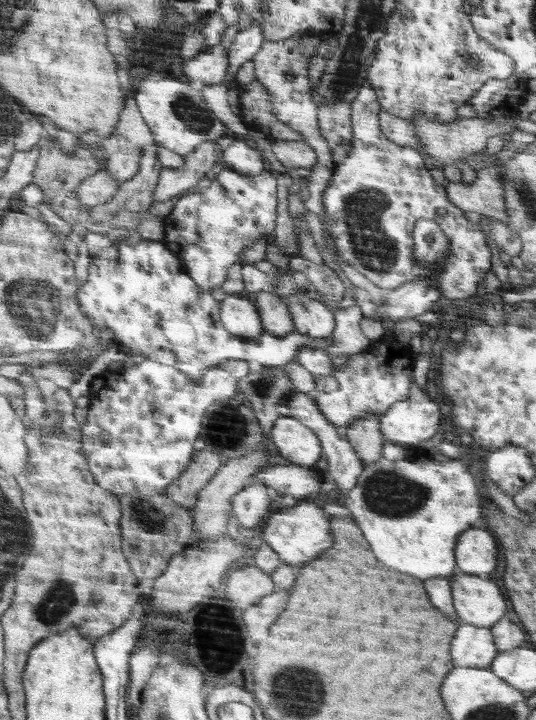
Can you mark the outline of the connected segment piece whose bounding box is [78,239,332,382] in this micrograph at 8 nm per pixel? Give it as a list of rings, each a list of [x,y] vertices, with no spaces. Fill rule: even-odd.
[[[142,239],[136,244],[120,241],[98,253],[100,258],[92,262],[88,280],[80,286],[78,298],[94,325],[100,330],[110,328],[114,332],[114,342],[133,358],[142,354],[150,360],[173,365],[187,373],[191,380],[199,382],[206,370],[225,360],[246,360],[250,373],[262,371],[266,366],[284,369],[302,348],[327,349],[332,344],[332,337],[312,338],[297,330],[288,335],[273,335],[264,330],[260,336],[250,339],[234,336],[222,320],[222,300],[206,292],[193,280],[186,271],[185,262],[164,240]]]

